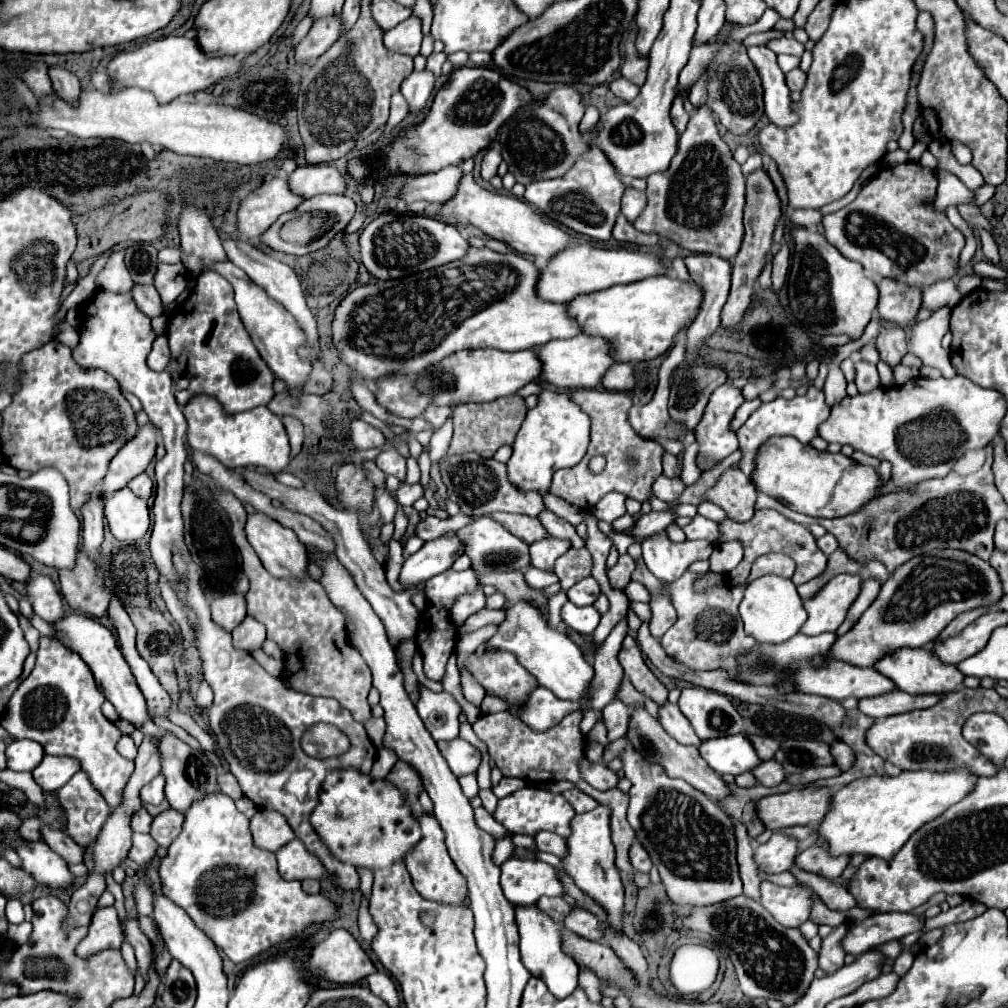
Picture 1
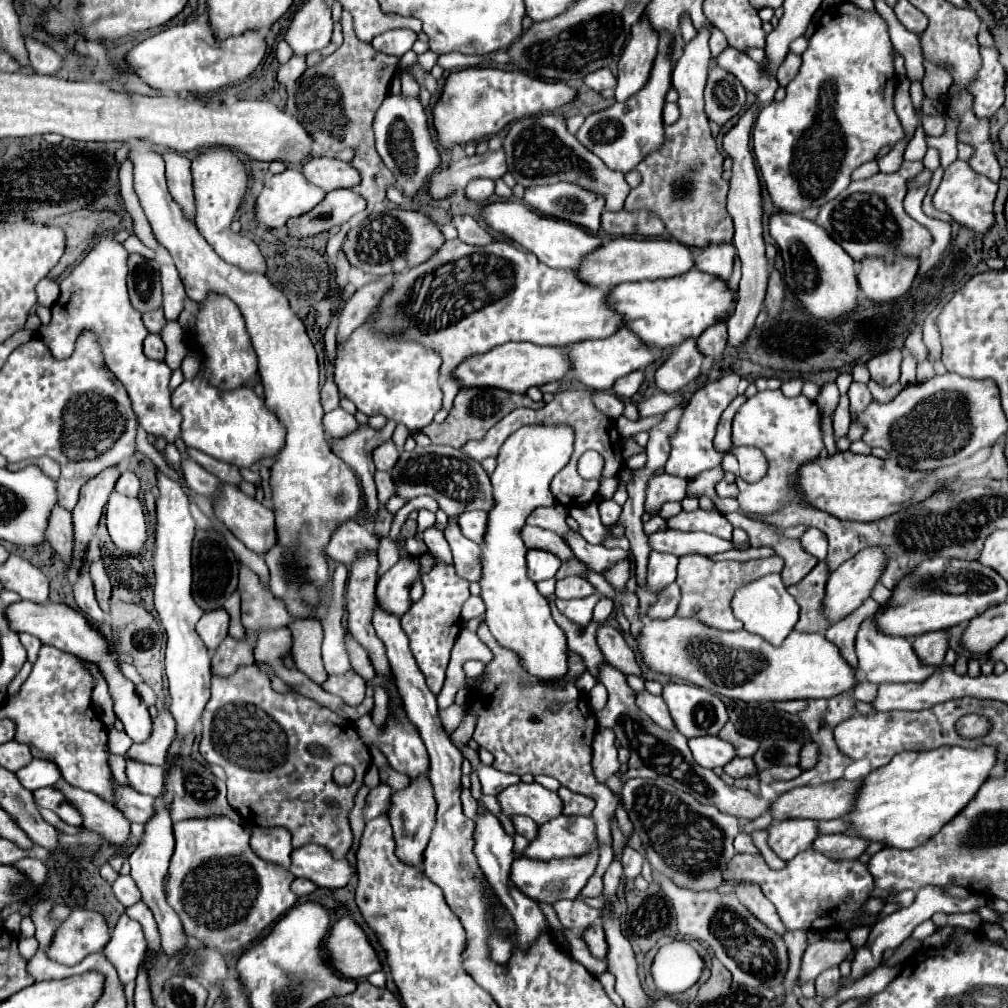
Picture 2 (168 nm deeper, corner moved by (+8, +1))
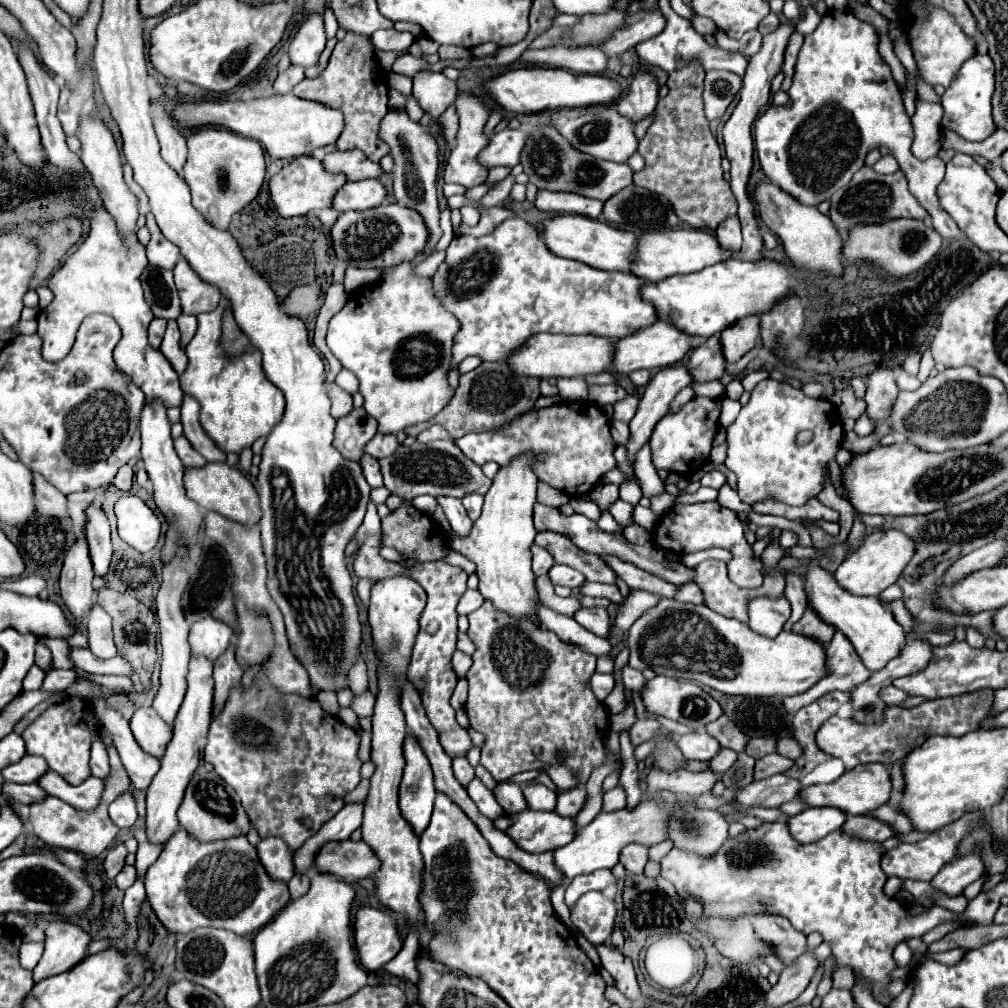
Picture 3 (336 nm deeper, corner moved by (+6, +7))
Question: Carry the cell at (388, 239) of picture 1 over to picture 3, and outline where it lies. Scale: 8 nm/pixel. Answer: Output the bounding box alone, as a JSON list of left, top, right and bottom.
[330,203,428,267]

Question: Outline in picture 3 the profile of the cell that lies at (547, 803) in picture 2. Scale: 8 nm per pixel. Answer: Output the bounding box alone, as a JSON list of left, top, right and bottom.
[524,783,556,811]

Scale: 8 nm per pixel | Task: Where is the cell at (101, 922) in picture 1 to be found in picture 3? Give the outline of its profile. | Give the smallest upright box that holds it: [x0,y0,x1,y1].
[34,921,90,983]

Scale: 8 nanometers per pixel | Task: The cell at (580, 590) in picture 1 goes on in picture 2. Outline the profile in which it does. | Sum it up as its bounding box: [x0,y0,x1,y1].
[554,577,596,599]

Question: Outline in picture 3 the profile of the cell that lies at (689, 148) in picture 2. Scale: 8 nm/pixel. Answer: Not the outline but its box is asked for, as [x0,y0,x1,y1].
[634,63,738,231]

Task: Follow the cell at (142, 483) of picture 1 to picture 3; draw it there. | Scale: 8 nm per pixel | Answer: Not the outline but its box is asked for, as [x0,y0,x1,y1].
[112,465,134,491]

